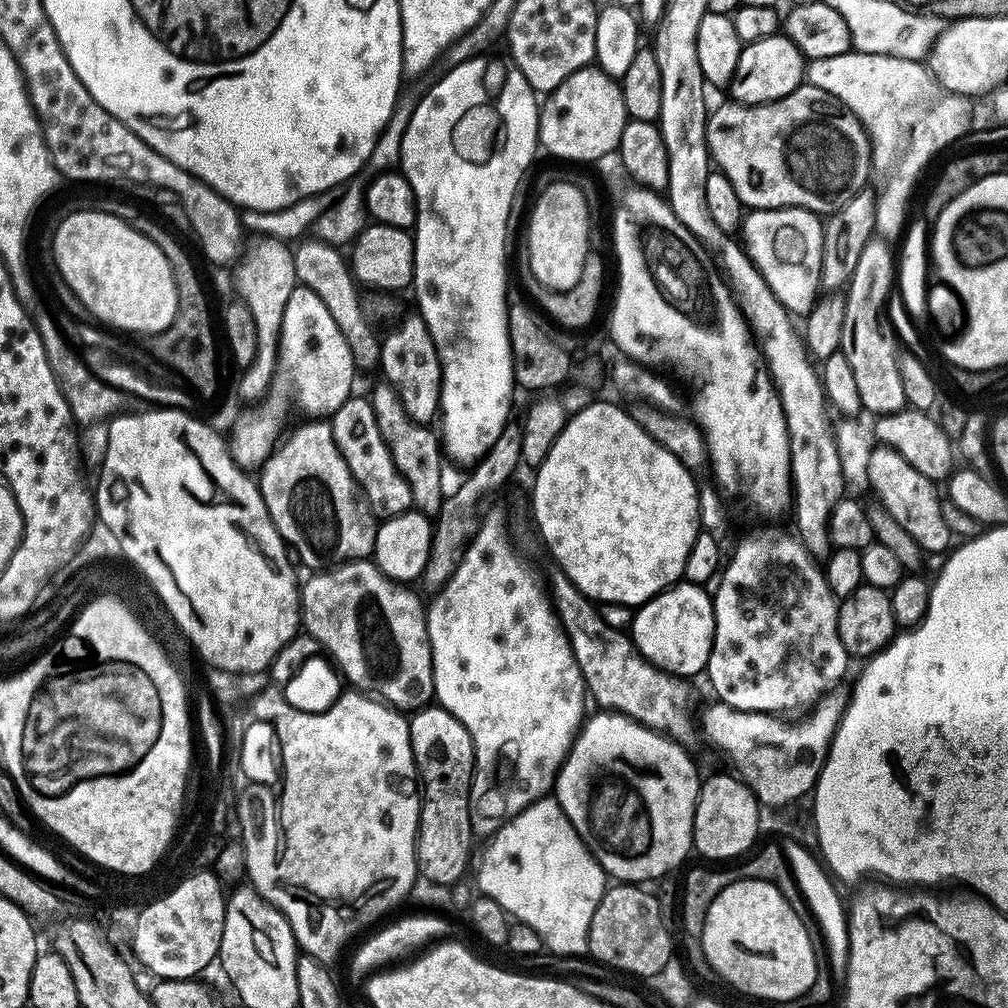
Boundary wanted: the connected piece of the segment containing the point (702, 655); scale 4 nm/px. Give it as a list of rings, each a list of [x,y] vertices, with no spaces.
[[[677,582],[664,592],[659,592],[653,600],[648,600],[635,609],[630,625],[630,635],[636,649],[645,660],[668,672],[671,676],[689,678],[705,671],[710,658],[710,650],[714,642],[714,606],[712,596],[704,593],[705,589],[699,584]]]

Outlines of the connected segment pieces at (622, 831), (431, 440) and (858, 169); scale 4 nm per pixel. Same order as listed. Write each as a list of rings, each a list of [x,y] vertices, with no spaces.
[[[596,710],[580,726],[568,757],[556,776],[554,795],[576,833],[592,849],[592,856],[613,881],[637,886],[672,872],[693,851],[694,810],[702,775],[683,743],[655,732],[621,712]]]
[[[379,383],[373,386],[370,393],[378,434],[382,434],[390,450],[390,458],[394,458],[394,466],[398,466],[398,474],[402,474],[402,478],[406,478],[406,486],[410,486],[412,508],[429,518],[435,517],[444,505],[446,495],[445,489],[443,490],[445,461],[442,459],[441,437],[435,431],[432,433],[433,429],[429,425],[418,424],[410,418],[410,414],[406,414],[391,384]]]
[[[799,84],[786,98],[769,104],[727,103],[717,108],[715,105],[708,113],[706,146],[711,163],[730,178],[730,186],[734,186],[745,209],[805,208],[817,214],[831,214],[869,187],[872,152],[863,124],[818,86]]]

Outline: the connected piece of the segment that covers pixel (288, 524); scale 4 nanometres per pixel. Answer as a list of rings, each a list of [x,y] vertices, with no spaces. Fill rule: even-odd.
[[[312,418],[304,423],[308,424],[298,425],[292,433],[289,431],[281,439],[259,469],[258,483],[266,510],[270,510],[270,518],[284,543],[298,560],[300,555],[301,562],[312,568],[308,570],[327,570],[335,568],[337,564],[347,564],[350,560],[367,560],[376,551],[377,513],[372,511],[357,491],[350,466],[346,466],[334,442],[331,423],[320,418]]]

